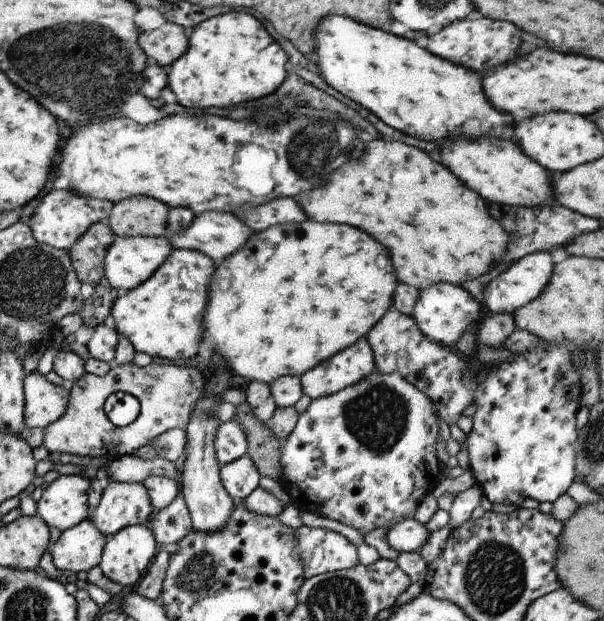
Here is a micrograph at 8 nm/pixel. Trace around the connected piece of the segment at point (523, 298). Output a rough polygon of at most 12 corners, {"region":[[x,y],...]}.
{"region":[[549,252],[524,255],[482,289],[488,313],[513,314],[550,281]]}

